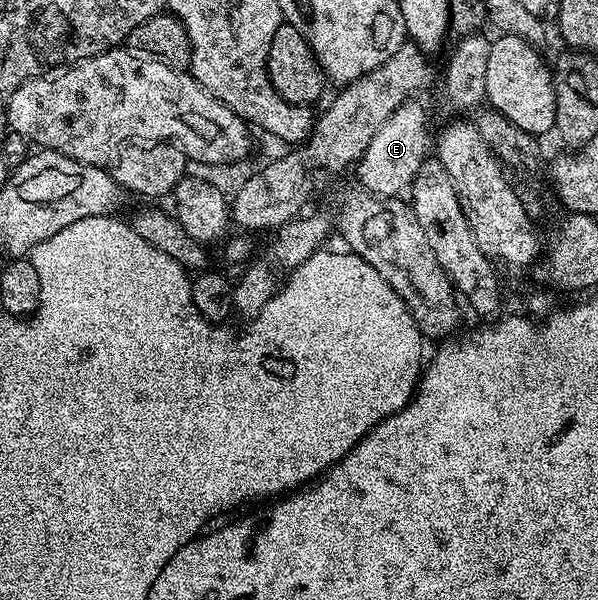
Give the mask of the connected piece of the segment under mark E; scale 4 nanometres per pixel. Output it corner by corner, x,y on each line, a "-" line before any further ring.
417,100
402,102
401,106
383,120
379,132
371,136
371,144
363,152
361,161
356,163
357,178
362,182
368,193
375,194
379,198
392,198
401,196
412,187
419,168
425,162
427,149
431,146
431,134
429,138
429,126
425,123
425,110
417,103

